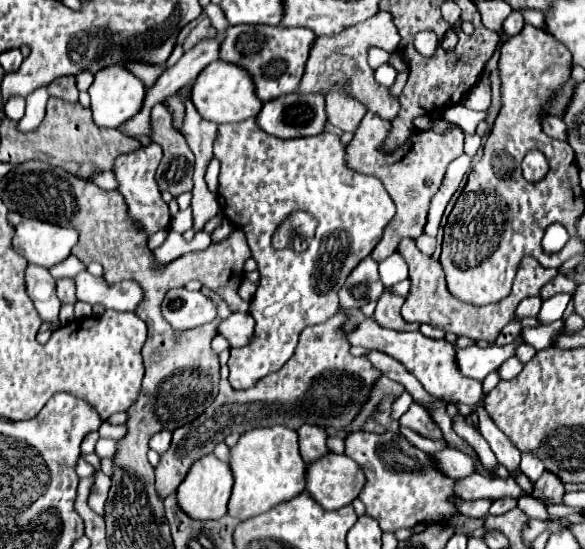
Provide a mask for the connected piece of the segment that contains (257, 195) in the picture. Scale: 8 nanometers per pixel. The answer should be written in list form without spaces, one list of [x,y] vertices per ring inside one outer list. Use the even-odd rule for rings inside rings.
[[[252,117],[240,123],[220,125],[214,143],[214,155],[222,163],[218,185],[220,209],[236,229],[244,231],[252,259],[258,263],[260,273],[260,283],[250,305],[250,315],[256,321],[254,339],[247,346],[231,349],[228,360],[230,385],[234,389],[248,389],[254,387],[262,377],[278,371],[292,357],[298,335],[304,327],[324,323],[324,319],[330,319],[338,311],[340,287],[352,269],[364,257],[368,257],[376,243],[382,239],[384,227],[392,221],[396,207],[380,179],[356,173],[346,165],[346,145],[342,145],[340,135],[334,133],[320,133],[300,139],[278,139],[264,133]],[[292,211],[306,211],[318,219],[316,235],[308,239],[308,249],[302,253],[292,249],[276,251],[270,245],[274,231]]]

